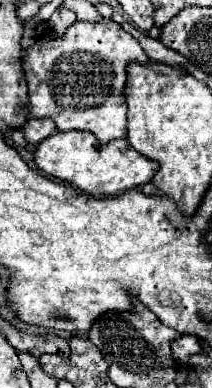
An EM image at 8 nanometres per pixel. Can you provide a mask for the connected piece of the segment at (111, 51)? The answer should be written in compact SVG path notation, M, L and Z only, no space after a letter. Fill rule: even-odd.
M111 18L101 22L75 22L61 36L47 32L33 42L23 54L23 70L29 84L29 118L53 118L57 130L89 130L97 136L101 144L127 136L127 102L125 102L125 82L127 66L131 62L149 64L149 56L143 52L139 42L127 34Z

